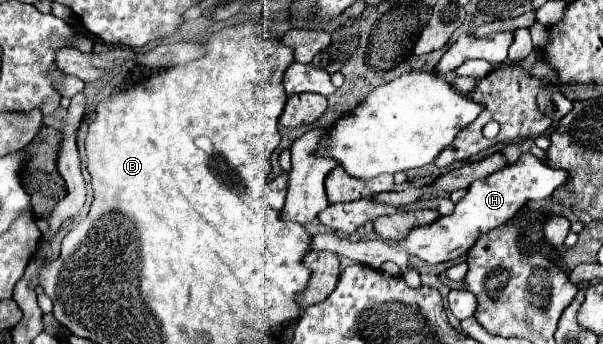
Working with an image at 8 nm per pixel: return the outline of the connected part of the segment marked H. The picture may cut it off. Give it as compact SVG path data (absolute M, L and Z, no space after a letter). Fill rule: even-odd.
M521 154L517 162L507 164L505 168L489 174L483 180L477 180L469 186L467 194L455 204L455 212L451 216L441 216L437 222L429 226L421 226L417 230L411 230L405 240L399 244L387 244L383 240L359 240L349 242L345 238L335 236L333 232L317 234L313 236L313 250L327 250L335 254L343 254L353 262L367 264L371 268L379 268L383 262L391 260L399 266L407 264L407 256L415 254L417 258L429 262L429 264L441 264L459 258L465 254L481 236L481 230L493 230L497 226L507 224L527 202L537 202L543 198L549 198L549 194L565 182L567 174L563 170L553 170L545 166L537 156L533 154Z

